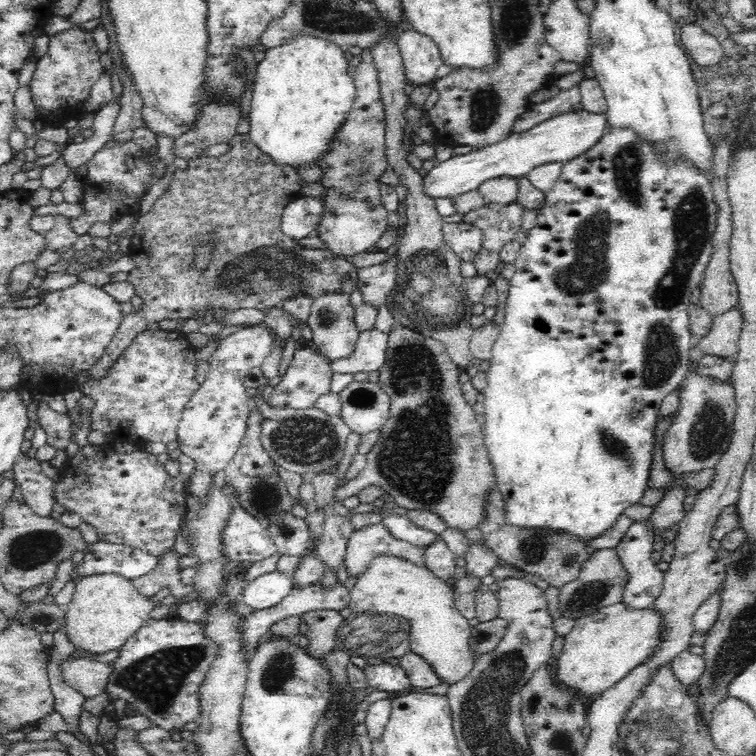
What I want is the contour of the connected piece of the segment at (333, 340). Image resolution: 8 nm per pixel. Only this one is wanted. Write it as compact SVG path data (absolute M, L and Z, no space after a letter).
M326 291L313 298L311 313L307 318L307 326L313 332L312 342L316 344L317 351L331 361L338 358L349 357L354 352L360 331L356 328L354 320L355 308L350 303L348 293L340 291Z

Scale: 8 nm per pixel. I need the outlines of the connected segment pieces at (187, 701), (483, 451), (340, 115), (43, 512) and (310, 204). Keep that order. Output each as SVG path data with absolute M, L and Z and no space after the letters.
M178 615L162 619L150 618L115 653L114 670L108 676L104 692L109 695L110 702L124 700L131 706L131 713L142 715L152 721L153 725L167 731L178 728L180 733L184 724L199 718L199 686L209 664L215 659L215 652L215 642L208 641L204 630L199 630L195 622L183 621Z
M395 324L388 333L388 348L385 354L384 364L379 368L379 385L386 391L389 396L389 417L388 420L381 426L380 438L378 442L372 447L372 450L365 456L367 457L366 468L353 478L352 481L348 481L344 486L338 487L333 494L334 500L340 500L342 502L348 497L358 495L364 488L368 486L379 486L381 490L384 490L386 497L389 498L390 506L398 507L405 510L424 510L428 509L432 513L439 514L444 520L444 523L449 527L458 531L467 531L473 528L479 528L482 524L482 520L486 518L486 496L490 490L496 489L496 476L494 476L494 470L490 459L487 454L487 449L483 443L484 438L484 426L476 419L478 416L474 413L472 405L470 405L464 394L460 389L460 378L458 375L462 371L462 368L458 367L456 363L452 362L452 359L448 356L446 347L442 341L436 340L432 337L426 337L426 335L420 333L416 328L408 327L406 325Z
M294 34L280 46L266 51L264 60L257 64L252 82L249 135L252 142L278 165L298 168L305 164L319 164L320 158L328 152L336 131L346 122L352 111L356 89L344 51L331 40L316 38L315 35Z
M20 454L14 467L15 483L18 484L24 502L40 517L51 517L55 503L53 498L54 481L46 478L41 470L41 464L27 454Z
M302 196L290 201L283 210L281 229L286 236L299 240L310 236L324 212L323 198Z

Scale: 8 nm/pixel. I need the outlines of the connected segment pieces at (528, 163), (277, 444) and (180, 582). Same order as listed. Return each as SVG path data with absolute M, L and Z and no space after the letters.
M582 108L557 118L542 122L535 128L522 133L512 133L500 142L473 150L467 154L454 155L446 162L439 162L422 178L422 189L426 195L436 199L454 198L479 188L482 182L510 176L520 178L531 170L552 162L568 162L572 157L587 151L609 129L605 115L588 113Z
M315 406L304 410L283 408L280 414L272 414L272 418L264 422L260 441L278 466L302 475L309 472L320 474L336 471L344 458L345 442L351 431L341 417L330 416Z
M168 551L158 556L158 564L140 578L134 578L132 584L148 599L152 598L164 588L169 589L174 597L183 597L189 594L182 569L178 567L180 555L174 551Z

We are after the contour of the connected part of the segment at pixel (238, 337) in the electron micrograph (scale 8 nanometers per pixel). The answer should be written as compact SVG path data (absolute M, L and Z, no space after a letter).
M264 324L246 325L241 330L219 340L209 361L209 371L204 382L186 403L177 430L177 442L183 454L195 460L196 473L189 478L191 482L186 493L202 496L212 484L215 473L224 470L236 456L240 441L247 429L247 418L252 409L246 395L244 378L254 366L261 366L270 354L275 342L275 334Z

